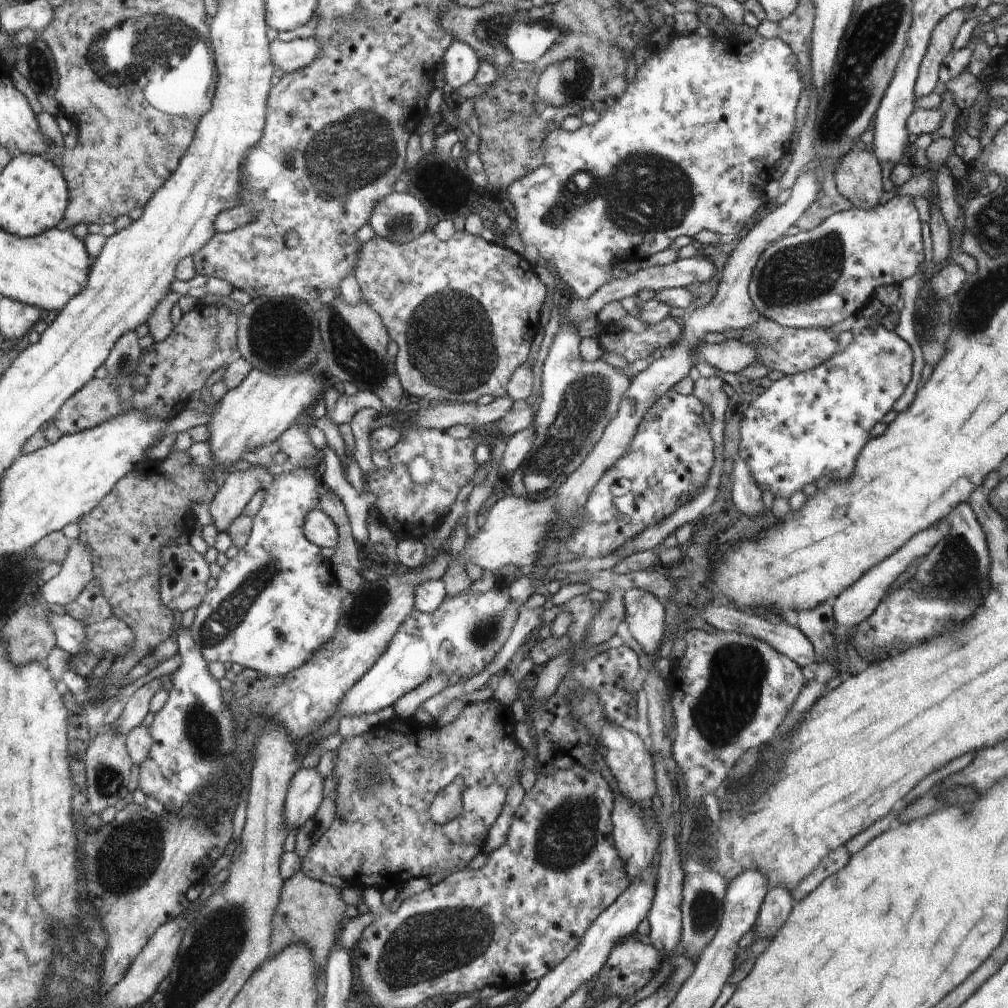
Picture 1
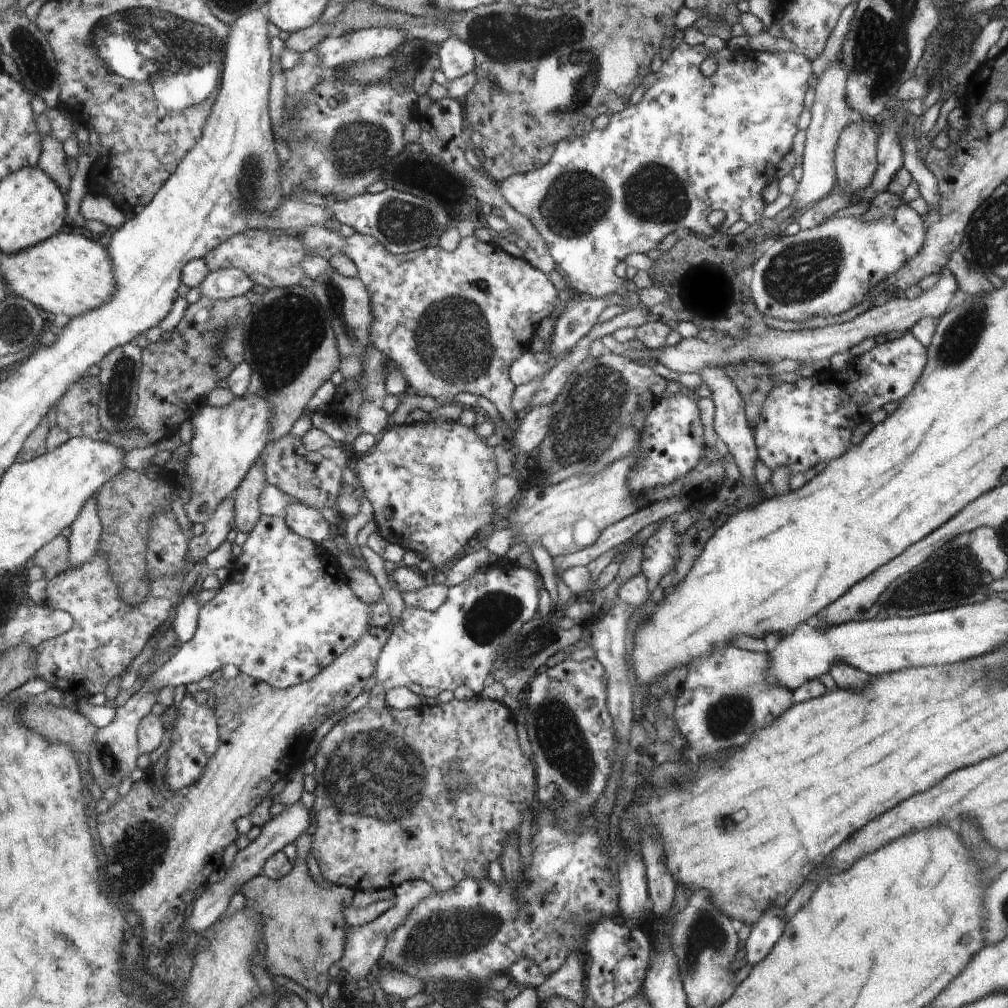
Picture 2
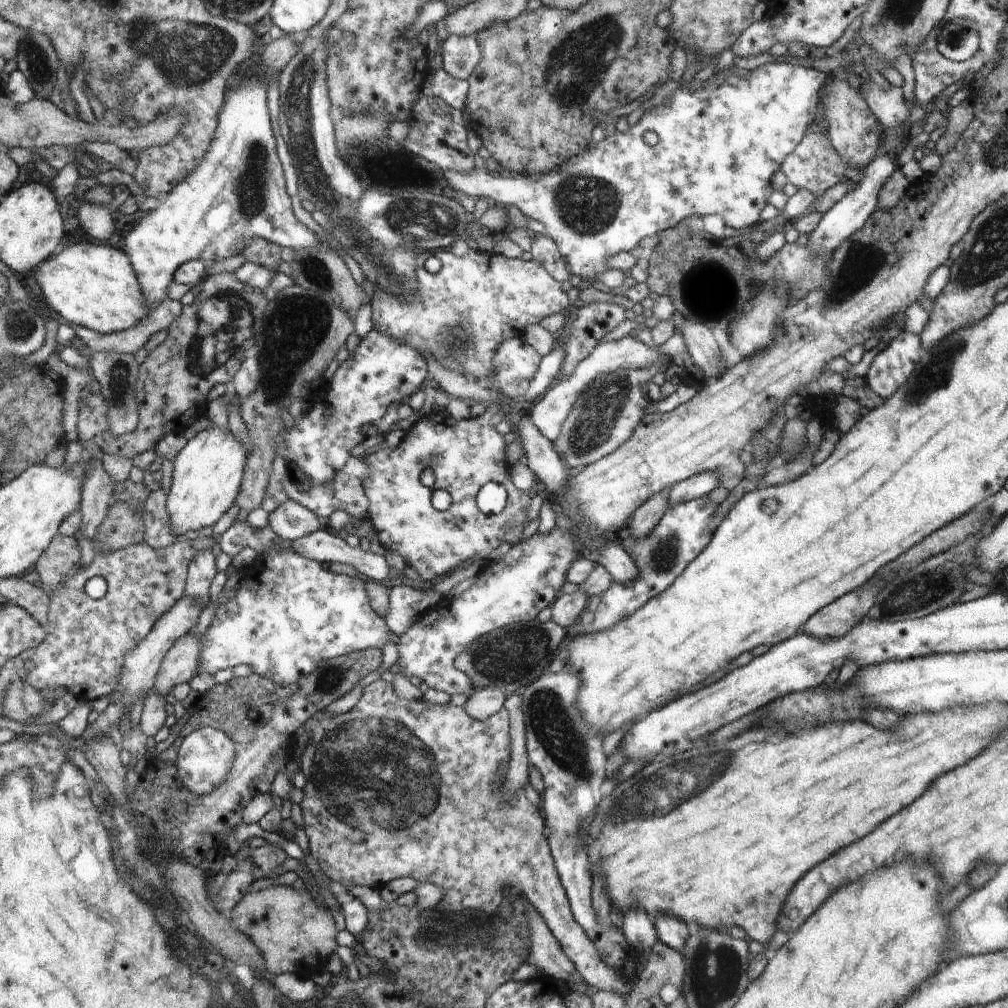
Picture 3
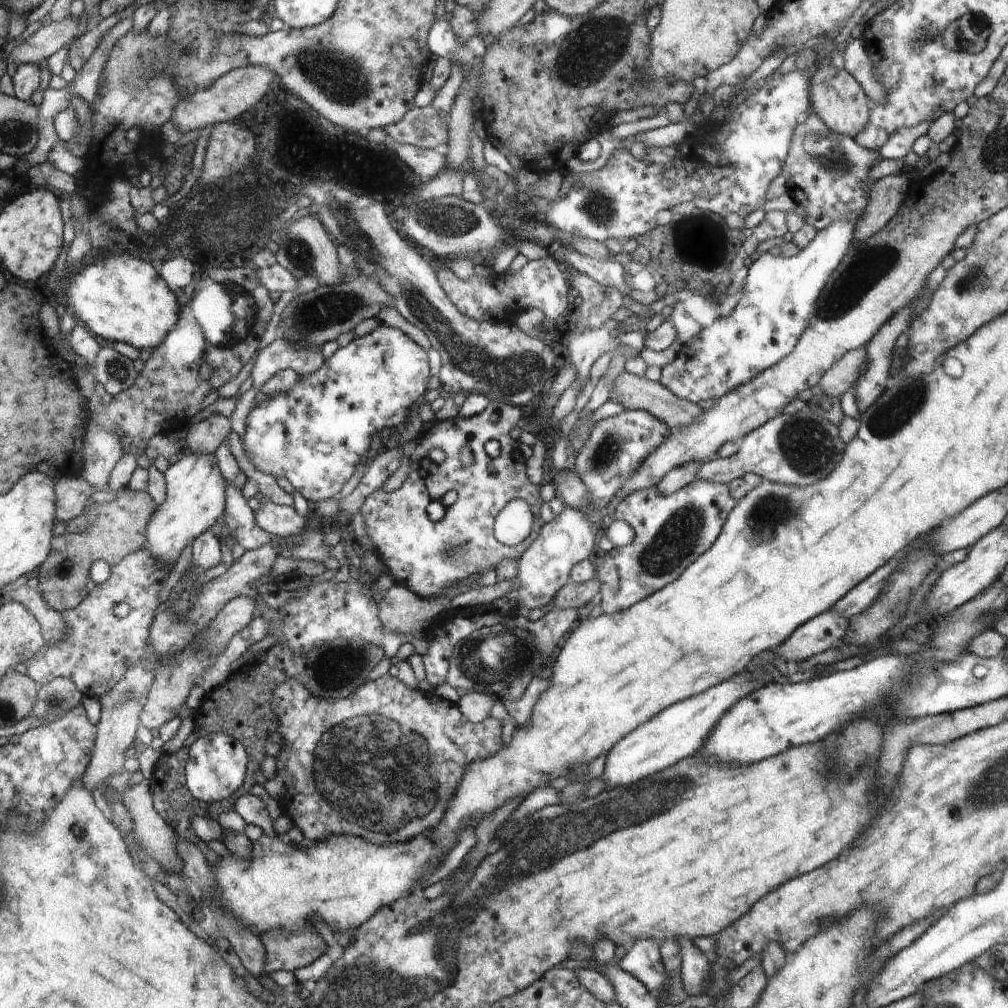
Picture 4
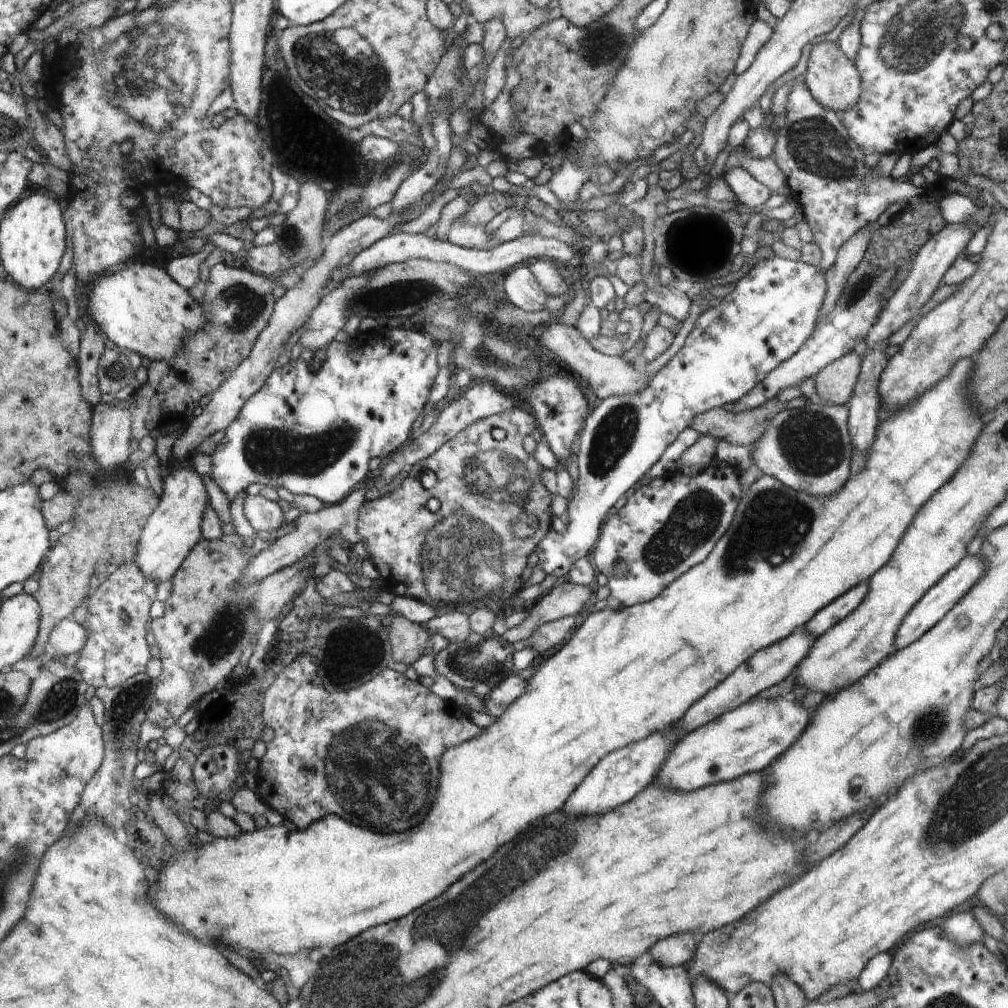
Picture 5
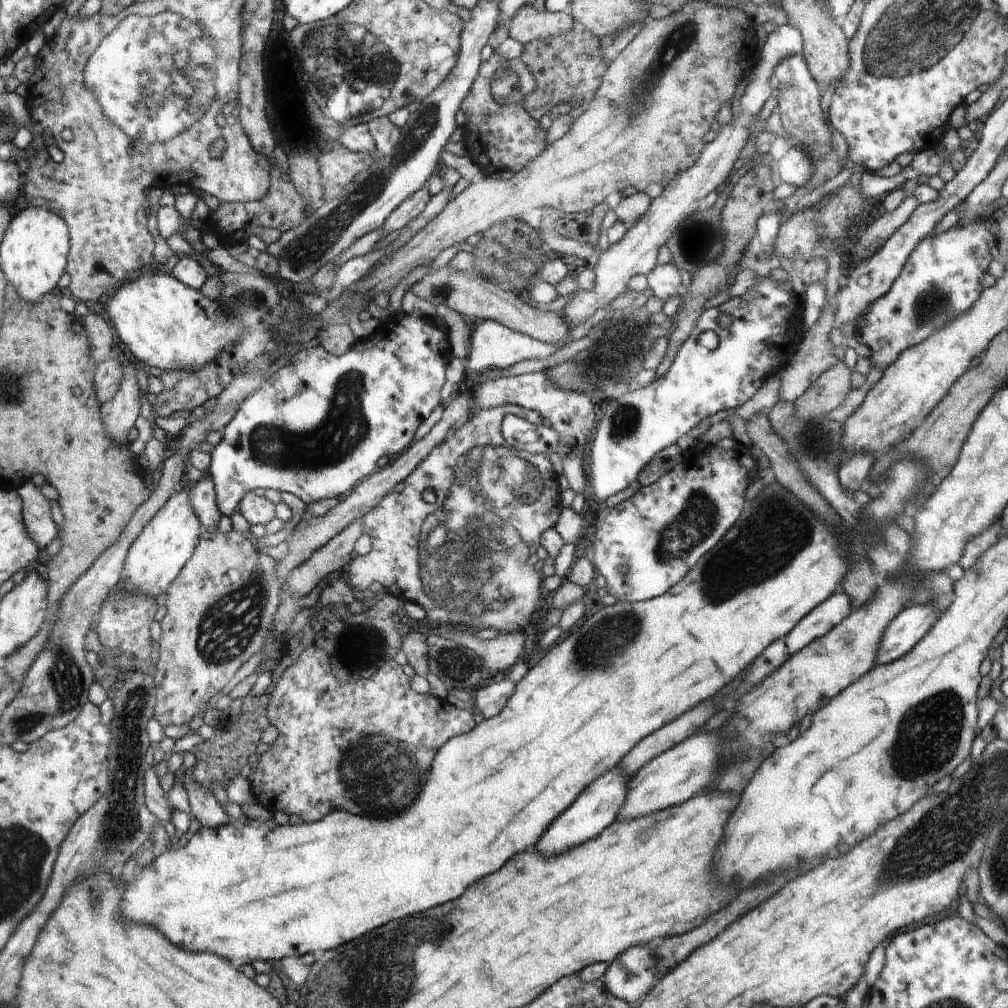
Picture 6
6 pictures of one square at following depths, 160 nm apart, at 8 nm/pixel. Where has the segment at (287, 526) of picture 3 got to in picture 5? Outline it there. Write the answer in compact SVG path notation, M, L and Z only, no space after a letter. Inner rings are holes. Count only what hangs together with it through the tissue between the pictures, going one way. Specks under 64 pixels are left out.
M261 495L247 496L244 502L244 514L254 531L258 532L279 529L286 521L280 506Z

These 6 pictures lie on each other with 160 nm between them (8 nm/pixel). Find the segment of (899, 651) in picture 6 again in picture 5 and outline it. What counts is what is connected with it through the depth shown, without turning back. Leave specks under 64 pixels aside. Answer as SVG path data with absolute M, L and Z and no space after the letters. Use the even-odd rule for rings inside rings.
M966 555L950 572L944 574L930 590L920 598L920 601L914 606L913 610L904 618L896 640L894 640L894 649L901 650L910 644L913 644L921 638L928 630L931 630L943 617L946 617L948 611L969 592L973 584L981 580L984 574L983 560L975 555Z

